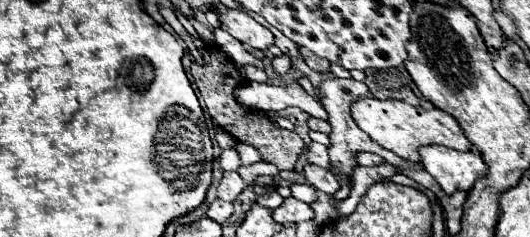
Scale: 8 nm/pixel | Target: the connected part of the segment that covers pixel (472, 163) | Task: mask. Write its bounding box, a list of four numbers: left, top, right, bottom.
[419,146,487,194]

